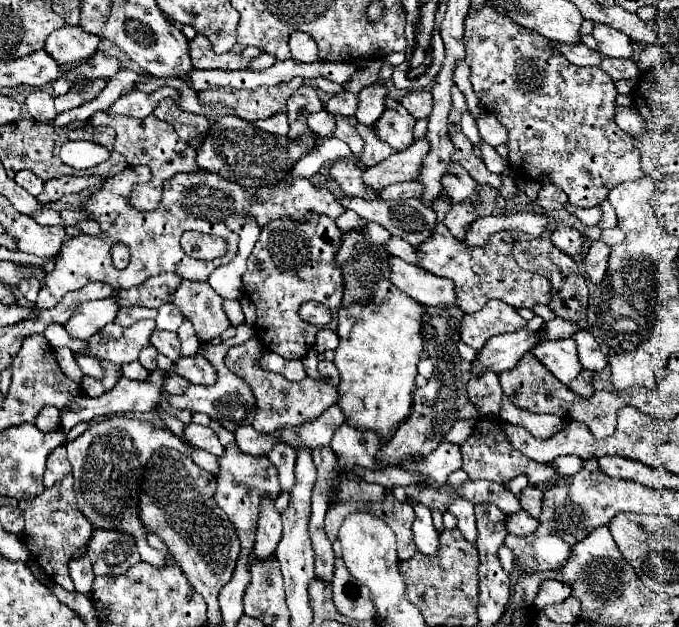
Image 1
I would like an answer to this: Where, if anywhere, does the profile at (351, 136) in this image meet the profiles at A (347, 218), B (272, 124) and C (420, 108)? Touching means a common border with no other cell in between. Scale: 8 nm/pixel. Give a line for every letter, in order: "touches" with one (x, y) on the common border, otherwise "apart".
A: apart
B: apart
C: apart

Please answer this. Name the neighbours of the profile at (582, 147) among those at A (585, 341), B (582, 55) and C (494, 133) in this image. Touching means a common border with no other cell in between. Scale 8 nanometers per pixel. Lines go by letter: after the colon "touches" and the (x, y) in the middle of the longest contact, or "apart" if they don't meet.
A: apart
B: touches (568, 59)
C: touches (500, 123)

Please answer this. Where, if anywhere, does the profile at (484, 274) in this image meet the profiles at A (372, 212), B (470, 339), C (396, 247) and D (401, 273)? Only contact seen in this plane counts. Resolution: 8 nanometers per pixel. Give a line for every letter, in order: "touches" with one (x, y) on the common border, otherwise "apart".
A: touches (424, 240)
B: touches (492, 299)
C: touches (417, 255)
D: touches (441, 277)

